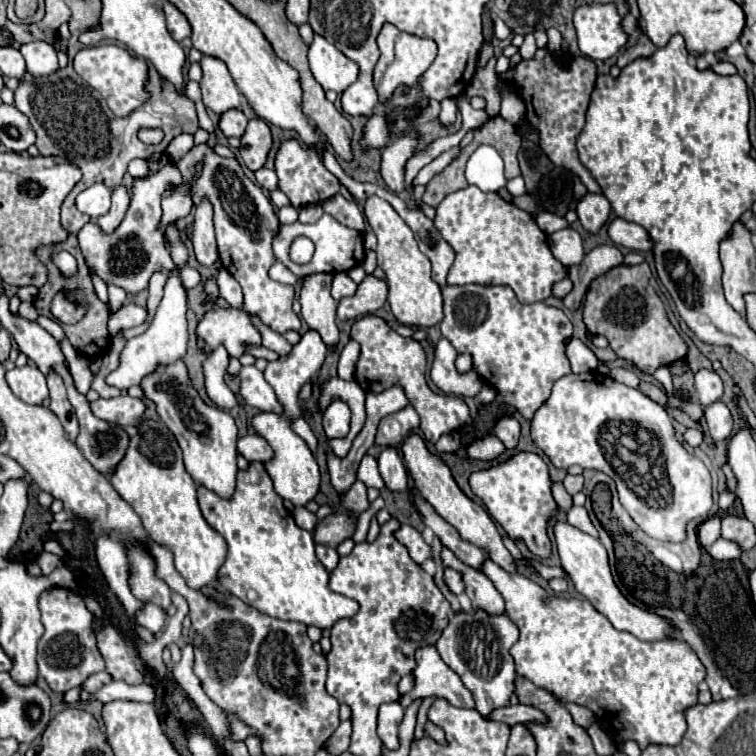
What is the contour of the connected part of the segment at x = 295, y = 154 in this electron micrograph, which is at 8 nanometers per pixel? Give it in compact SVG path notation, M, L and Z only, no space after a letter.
M287 140L281 144L279 154L275 158L275 172L279 176L279 188L289 196L295 208L303 208L307 204L321 204L327 198L335 196L341 188L339 180L323 166L317 152L307 146L303 148L297 140Z

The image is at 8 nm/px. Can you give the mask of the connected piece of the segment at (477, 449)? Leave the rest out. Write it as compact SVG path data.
M485 436L469 446L469 456L475 460L497 460L505 452L503 442L497 436Z

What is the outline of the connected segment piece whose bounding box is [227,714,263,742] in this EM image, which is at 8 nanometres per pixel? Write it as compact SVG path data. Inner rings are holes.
M227 714L227 720L229 720L229 738L231 738L231 740L235 740L235 742L245 742L245 738L257 736L259 742L263 742L263 736L261 736L255 728L247 726L245 722L241 722L235 714Z

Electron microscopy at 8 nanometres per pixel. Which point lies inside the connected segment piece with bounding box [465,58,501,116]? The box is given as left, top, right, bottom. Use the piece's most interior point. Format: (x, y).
(483, 84)

